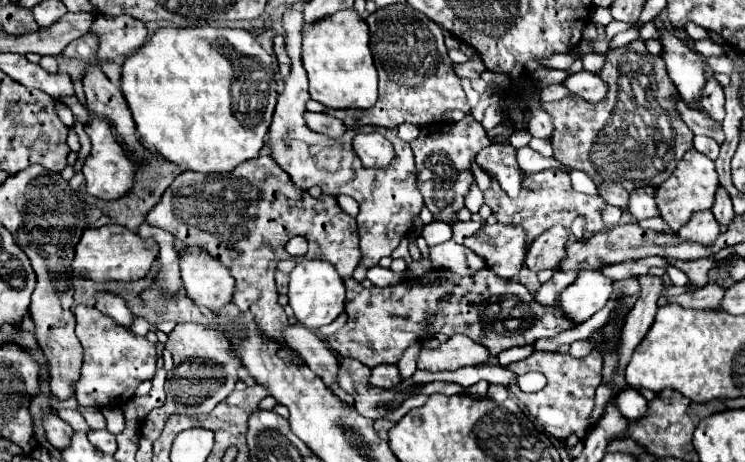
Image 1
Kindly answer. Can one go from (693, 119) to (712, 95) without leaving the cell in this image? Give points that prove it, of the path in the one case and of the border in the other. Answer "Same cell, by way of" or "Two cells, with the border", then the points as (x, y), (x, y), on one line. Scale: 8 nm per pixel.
Two cells, with the border (699, 109), (702, 112), (705, 112), (711, 119), (714, 119), (715, 121), (721, 123)

